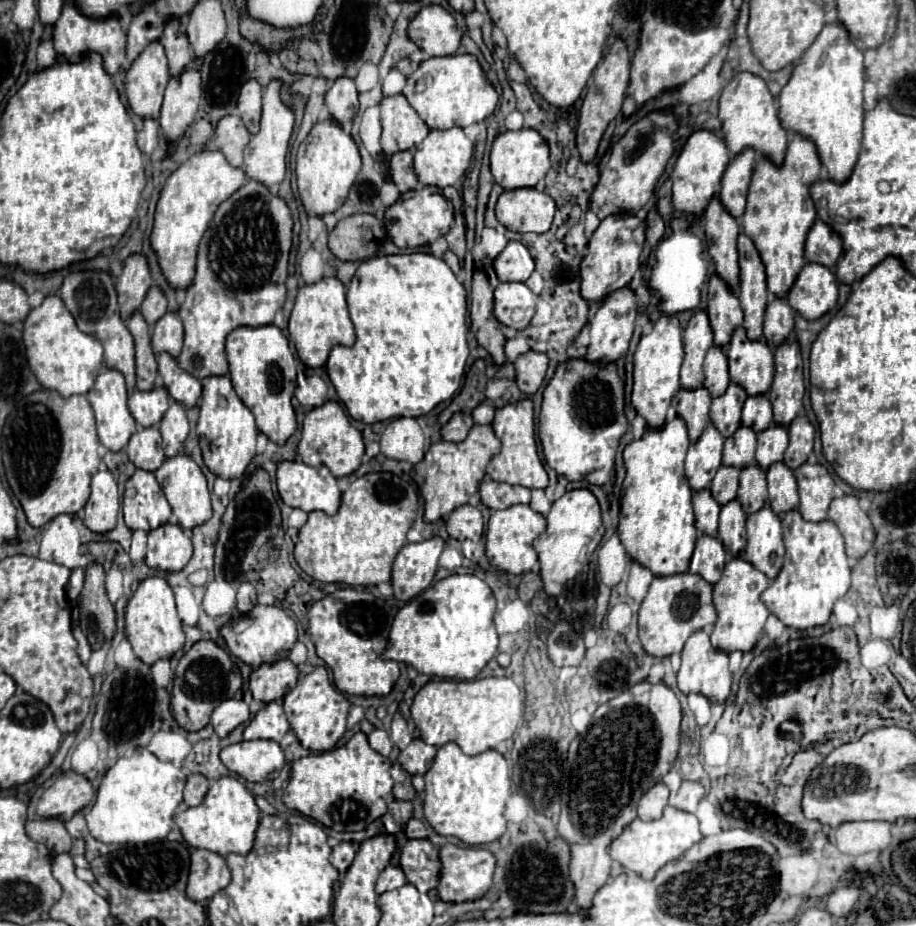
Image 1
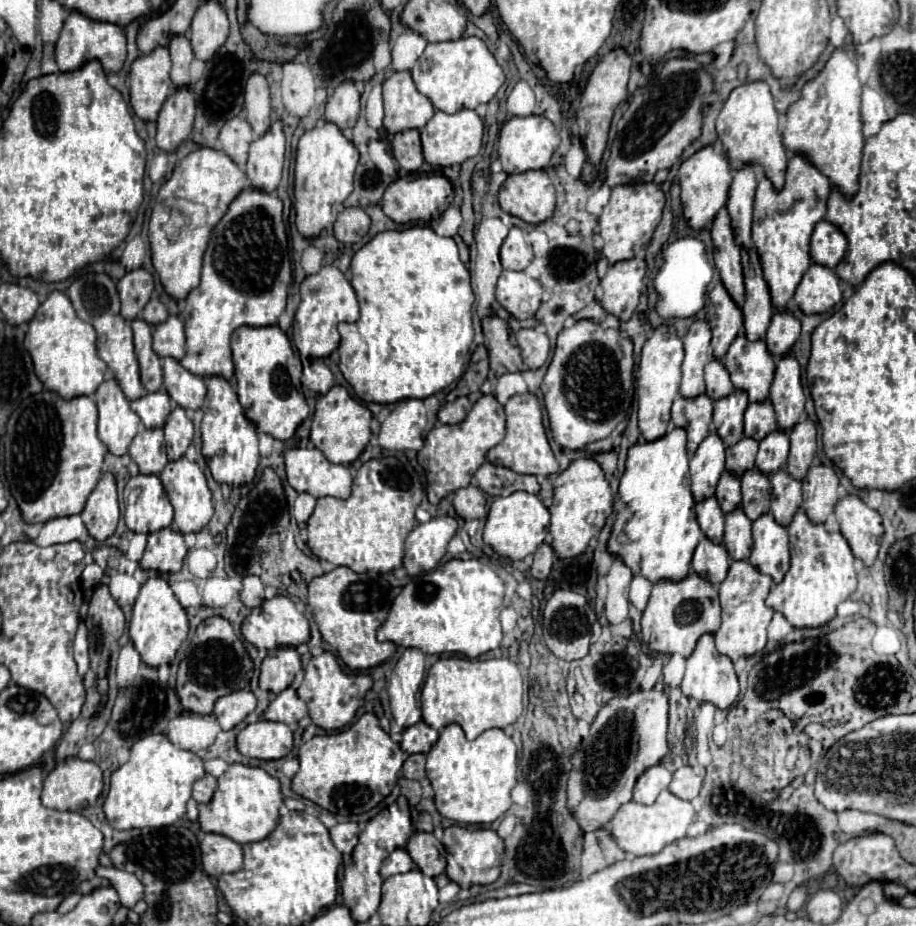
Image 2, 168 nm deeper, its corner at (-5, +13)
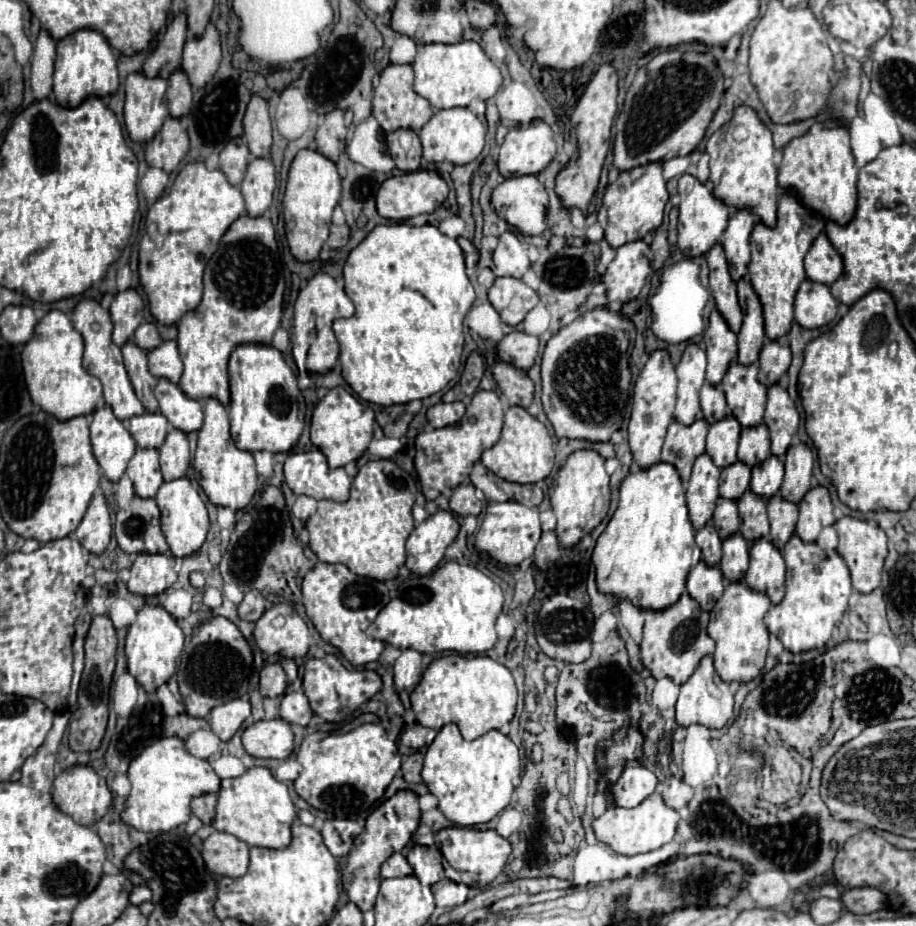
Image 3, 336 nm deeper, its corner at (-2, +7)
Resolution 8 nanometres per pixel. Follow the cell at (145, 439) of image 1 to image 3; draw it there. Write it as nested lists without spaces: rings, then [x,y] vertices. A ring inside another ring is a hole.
[[[139,448],[129,460],[127,476],[133,482],[135,494],[141,498],[153,498],[163,484],[159,470],[159,450],[157,448]]]

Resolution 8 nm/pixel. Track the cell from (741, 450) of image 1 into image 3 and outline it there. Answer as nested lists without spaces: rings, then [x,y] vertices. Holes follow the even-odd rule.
[[[735,462],[731,466],[725,466],[721,470],[721,482],[719,482],[719,494],[729,500],[737,500],[747,488],[751,480],[751,466],[745,462]]]

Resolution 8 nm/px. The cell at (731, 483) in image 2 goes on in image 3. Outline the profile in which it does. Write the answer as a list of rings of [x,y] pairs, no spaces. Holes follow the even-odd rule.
[[[719,498],[711,522],[717,528],[717,534],[721,536],[721,540],[739,532],[741,520],[739,520],[739,512],[737,512],[737,502],[729,500],[729,498]]]

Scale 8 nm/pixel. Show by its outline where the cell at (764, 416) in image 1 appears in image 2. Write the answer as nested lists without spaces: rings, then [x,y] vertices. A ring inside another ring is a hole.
[[[766,400],[762,404],[750,404],[744,416],[744,436],[756,442],[764,440],[772,430],[776,430],[776,414],[772,404]]]

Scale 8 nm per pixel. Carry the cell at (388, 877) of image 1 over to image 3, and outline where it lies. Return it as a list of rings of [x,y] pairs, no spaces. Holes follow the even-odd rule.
[[[399,852],[389,856],[389,860],[385,860],[381,866],[381,878],[397,878],[409,874],[413,874],[413,868],[409,866],[407,858]]]

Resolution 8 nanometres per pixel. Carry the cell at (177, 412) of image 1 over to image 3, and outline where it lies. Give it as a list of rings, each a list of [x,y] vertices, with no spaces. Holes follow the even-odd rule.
[[[171,428],[163,446],[159,448],[159,460],[161,460],[161,472],[165,480],[175,480],[185,474],[185,468],[189,466],[189,440],[187,434]]]

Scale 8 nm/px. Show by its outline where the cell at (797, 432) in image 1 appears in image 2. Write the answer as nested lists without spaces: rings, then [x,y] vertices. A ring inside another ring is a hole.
[[[804,420],[788,432],[788,438],[790,438],[790,456],[788,456],[786,472],[792,478],[802,480],[808,468],[814,464],[816,426],[810,420]]]

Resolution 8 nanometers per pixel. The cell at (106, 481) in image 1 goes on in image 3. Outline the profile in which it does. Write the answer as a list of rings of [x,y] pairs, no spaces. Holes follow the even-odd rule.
[[[97,490],[89,502],[89,508],[87,508],[79,528],[75,530],[75,536],[87,552],[101,554],[109,546],[111,532],[113,532],[113,528],[111,528],[109,508],[107,508],[103,492]]]

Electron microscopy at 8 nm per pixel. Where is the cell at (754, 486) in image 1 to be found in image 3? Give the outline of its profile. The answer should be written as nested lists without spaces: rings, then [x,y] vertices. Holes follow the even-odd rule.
[[[747,490],[739,500],[739,516],[741,516],[741,536],[747,542],[757,538],[769,538],[769,520],[767,520],[767,502],[765,498]]]

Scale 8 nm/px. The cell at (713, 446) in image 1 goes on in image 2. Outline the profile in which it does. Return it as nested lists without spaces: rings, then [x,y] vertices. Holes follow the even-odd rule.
[[[712,430],[712,434],[708,434],[708,438],[690,458],[692,496],[696,502],[714,496],[716,484],[724,472],[724,450],[726,448],[720,442],[720,436]]]

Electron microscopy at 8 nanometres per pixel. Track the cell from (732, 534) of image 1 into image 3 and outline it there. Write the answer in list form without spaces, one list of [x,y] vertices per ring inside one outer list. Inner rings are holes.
[[[731,534],[723,540],[723,558],[719,568],[731,582],[743,580],[749,566],[749,544],[741,534]]]

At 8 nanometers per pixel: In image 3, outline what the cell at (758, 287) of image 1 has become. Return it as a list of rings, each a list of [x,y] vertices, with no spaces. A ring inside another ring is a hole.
[[[747,278],[737,282],[739,306],[743,310],[743,328],[739,332],[739,364],[753,364],[765,344],[765,322],[763,322],[763,306],[759,296]]]

